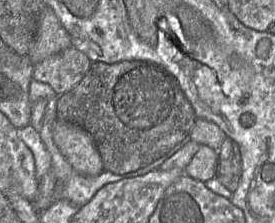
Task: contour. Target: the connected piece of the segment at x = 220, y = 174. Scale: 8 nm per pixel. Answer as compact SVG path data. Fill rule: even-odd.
M229 137L218 150L216 178L231 192L234 192L242 175L240 150L237 143Z

